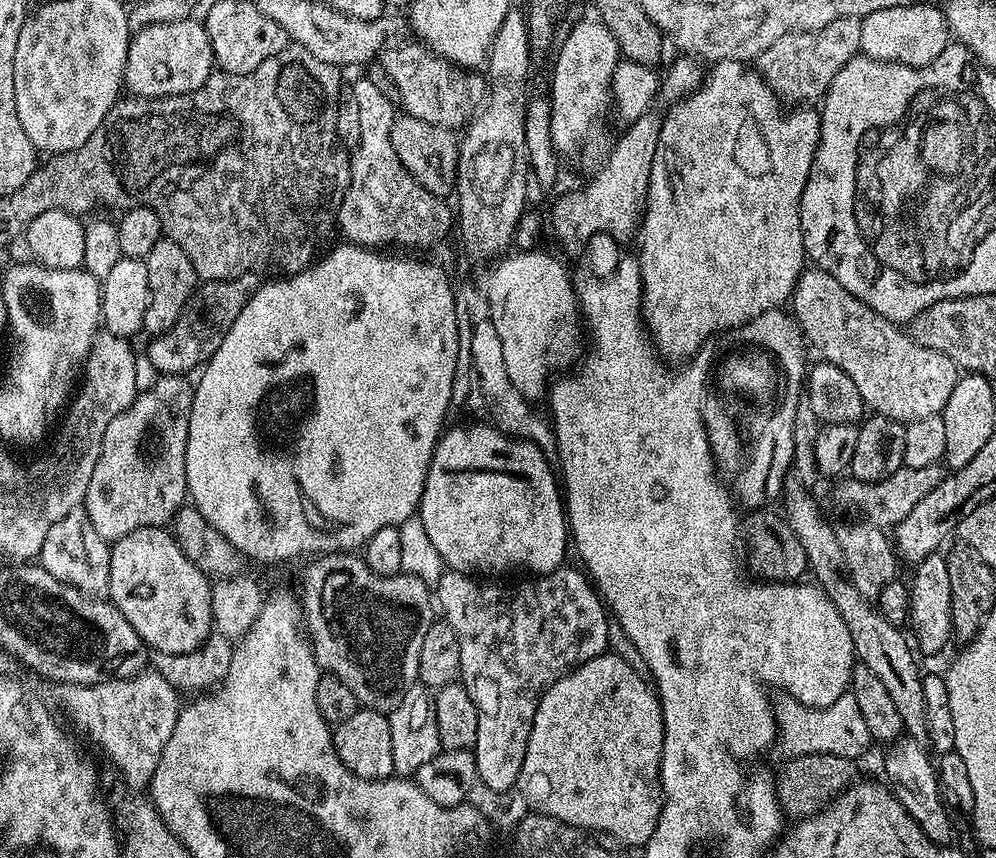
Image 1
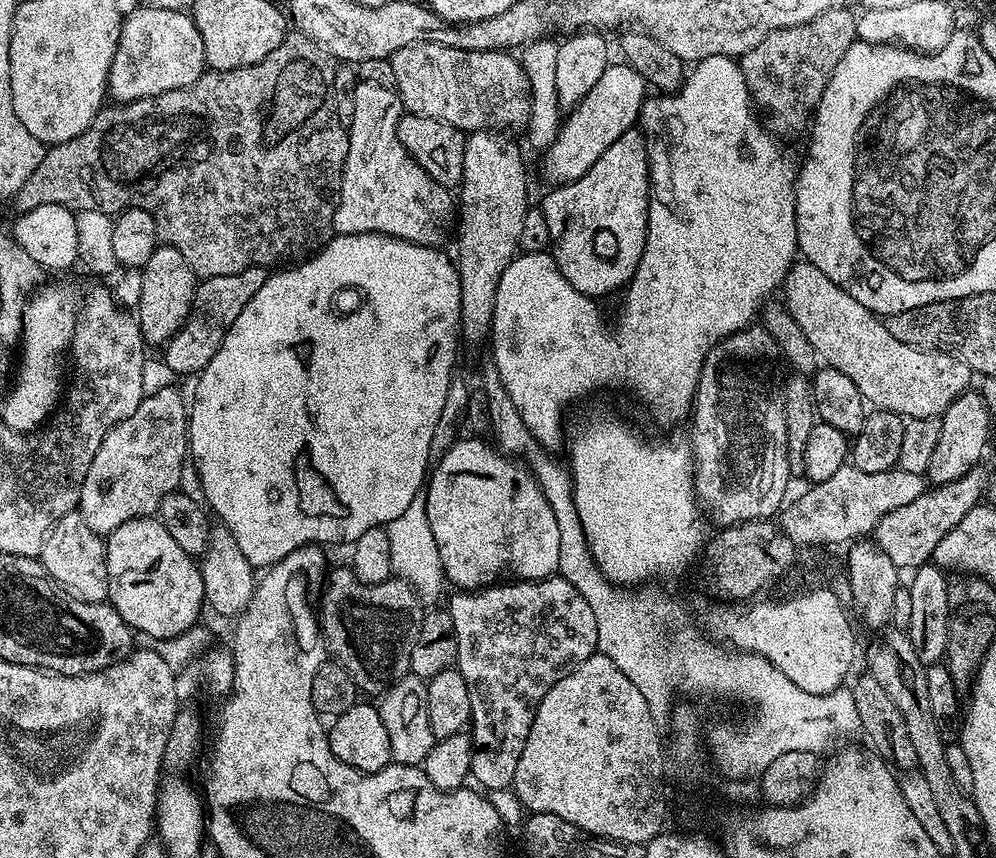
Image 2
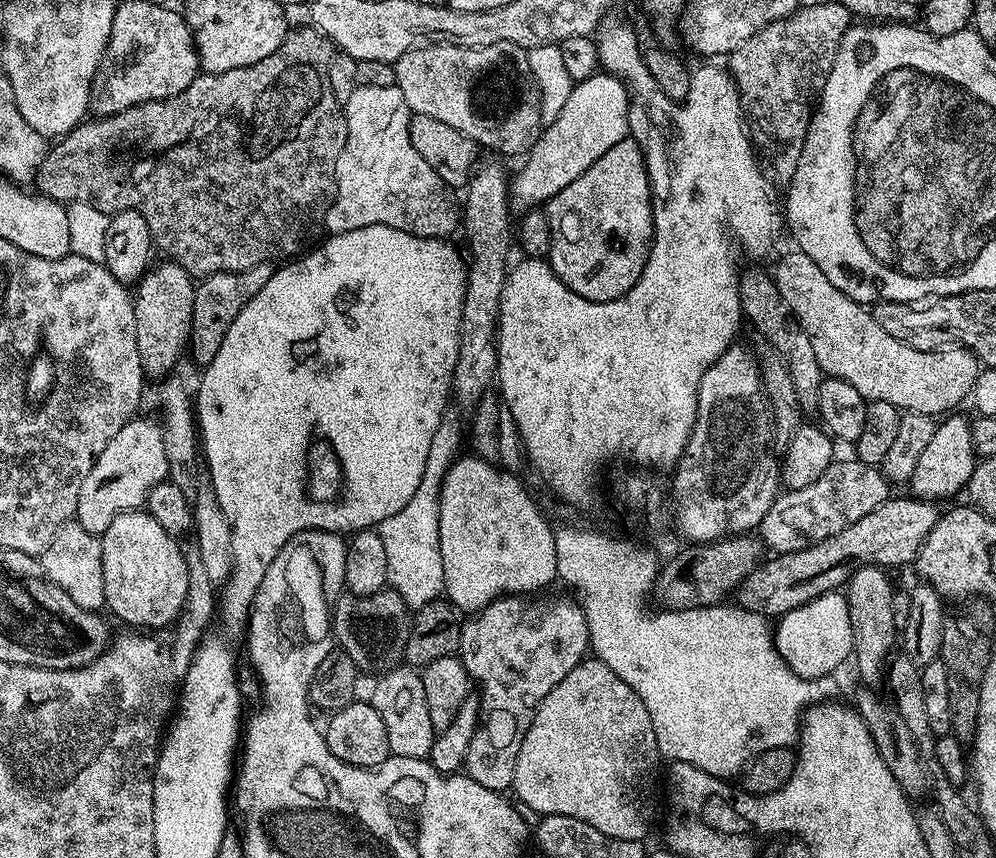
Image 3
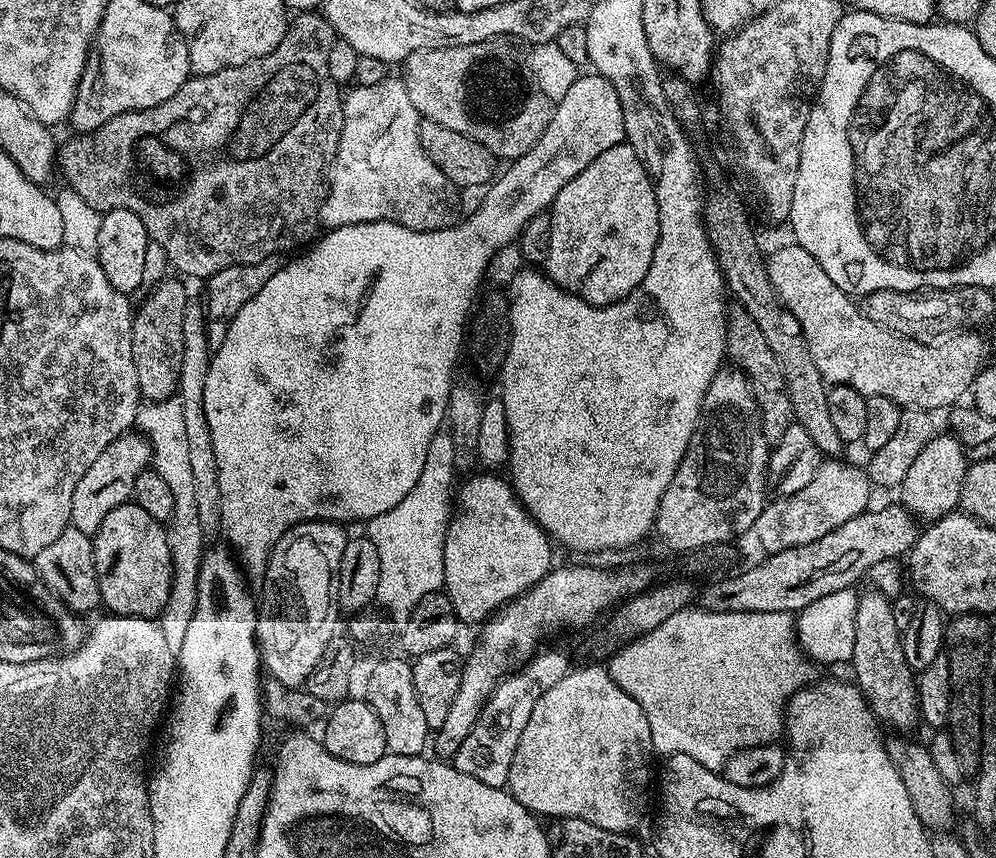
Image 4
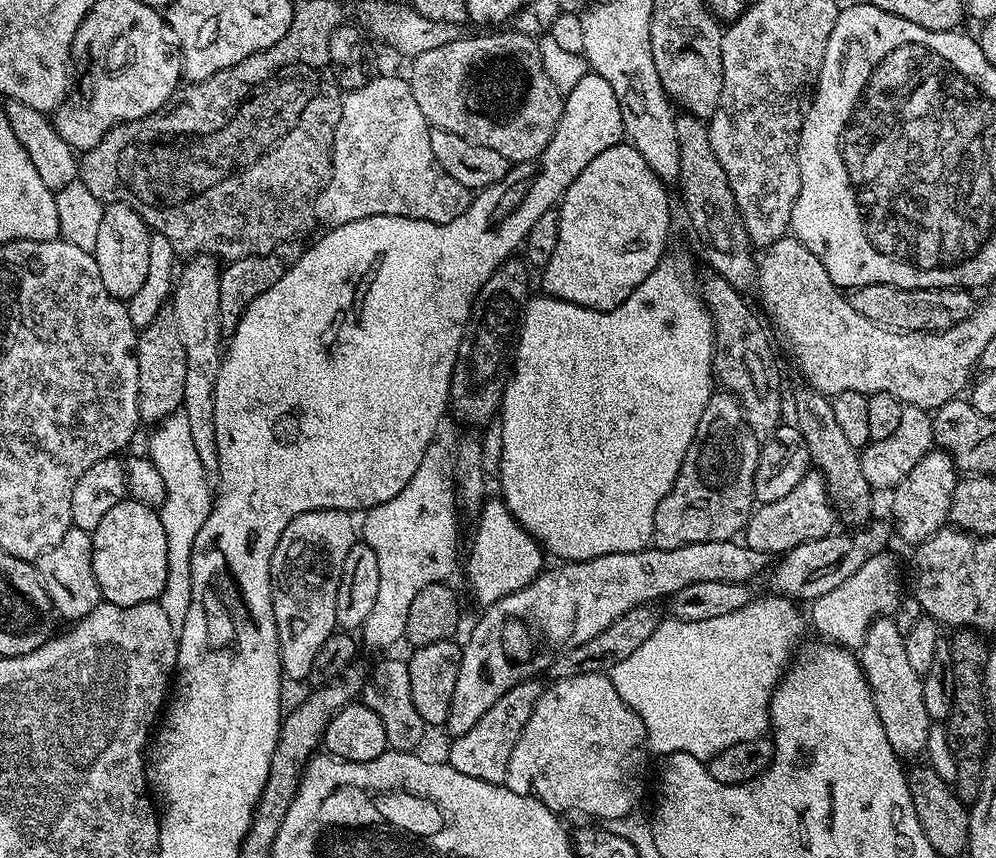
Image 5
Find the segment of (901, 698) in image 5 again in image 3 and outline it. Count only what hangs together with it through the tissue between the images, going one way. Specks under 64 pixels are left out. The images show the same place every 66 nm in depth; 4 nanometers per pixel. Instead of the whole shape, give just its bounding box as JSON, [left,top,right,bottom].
[846,564,898,686]

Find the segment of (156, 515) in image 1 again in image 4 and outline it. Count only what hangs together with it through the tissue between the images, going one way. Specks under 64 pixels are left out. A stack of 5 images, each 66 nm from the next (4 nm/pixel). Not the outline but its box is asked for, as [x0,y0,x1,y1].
[70,434,152,537]

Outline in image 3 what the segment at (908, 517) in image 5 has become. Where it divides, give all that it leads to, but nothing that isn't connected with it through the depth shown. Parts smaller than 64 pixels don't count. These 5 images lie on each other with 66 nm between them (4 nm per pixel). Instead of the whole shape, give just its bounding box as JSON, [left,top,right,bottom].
[910,414,978,502]

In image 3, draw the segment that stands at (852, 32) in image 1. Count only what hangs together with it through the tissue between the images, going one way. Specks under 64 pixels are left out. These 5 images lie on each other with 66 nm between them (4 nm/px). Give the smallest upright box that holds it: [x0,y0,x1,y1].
[726,2,854,182]

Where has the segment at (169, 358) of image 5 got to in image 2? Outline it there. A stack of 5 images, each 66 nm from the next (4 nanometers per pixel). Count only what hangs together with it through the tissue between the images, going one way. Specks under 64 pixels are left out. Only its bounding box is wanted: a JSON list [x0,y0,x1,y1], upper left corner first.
[138,246,198,346]

